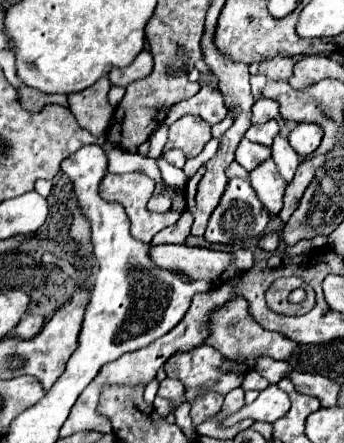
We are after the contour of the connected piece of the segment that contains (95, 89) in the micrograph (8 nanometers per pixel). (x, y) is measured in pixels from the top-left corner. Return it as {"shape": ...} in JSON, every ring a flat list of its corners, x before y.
{"shape":[[107,76,99,78,93,86,69,94,69,110,77,118,79,126,89,130,93,136,103,136,113,116,113,106,107,100,111,82]]}

